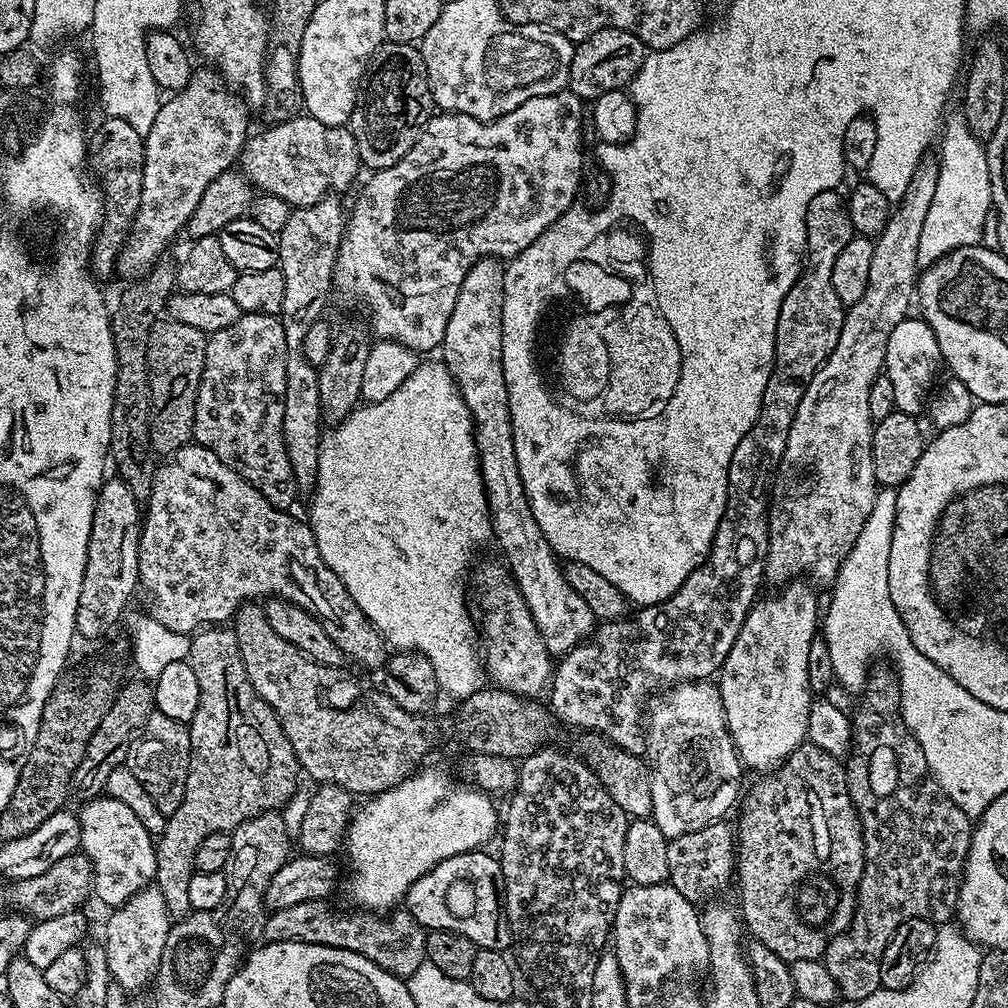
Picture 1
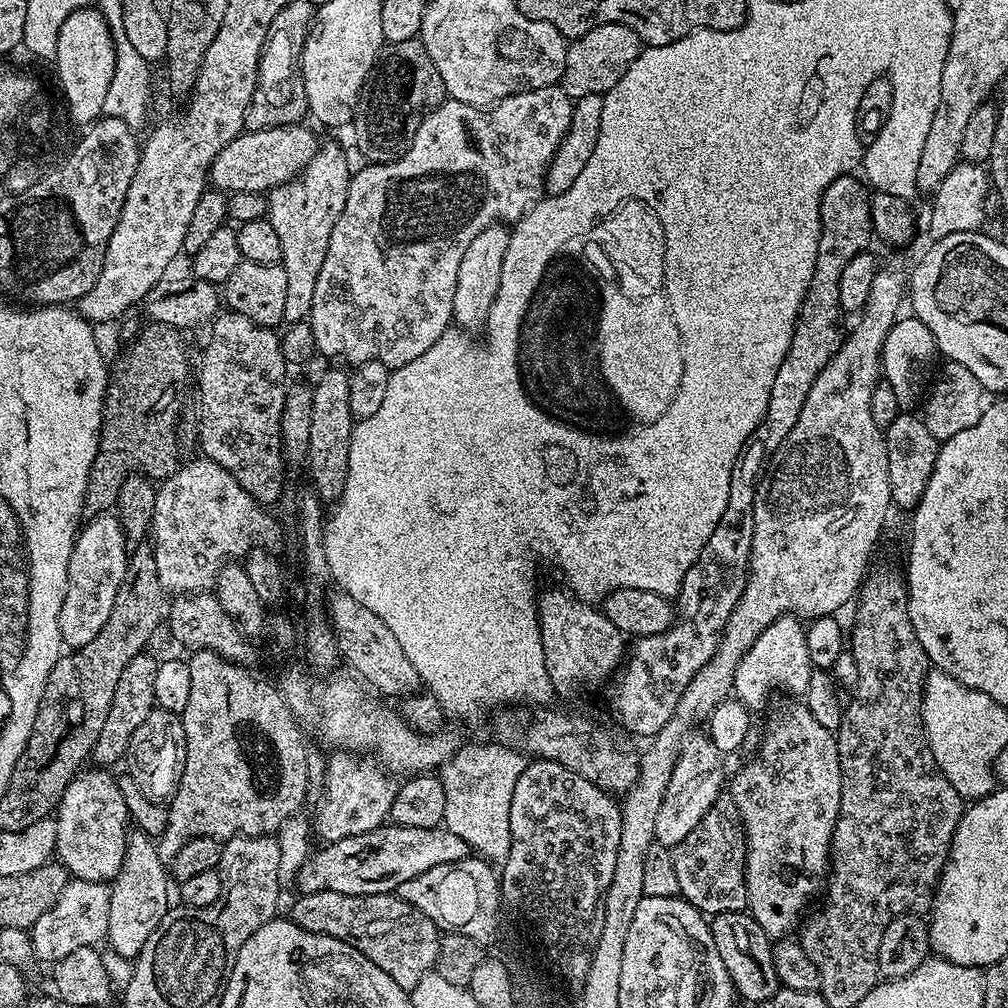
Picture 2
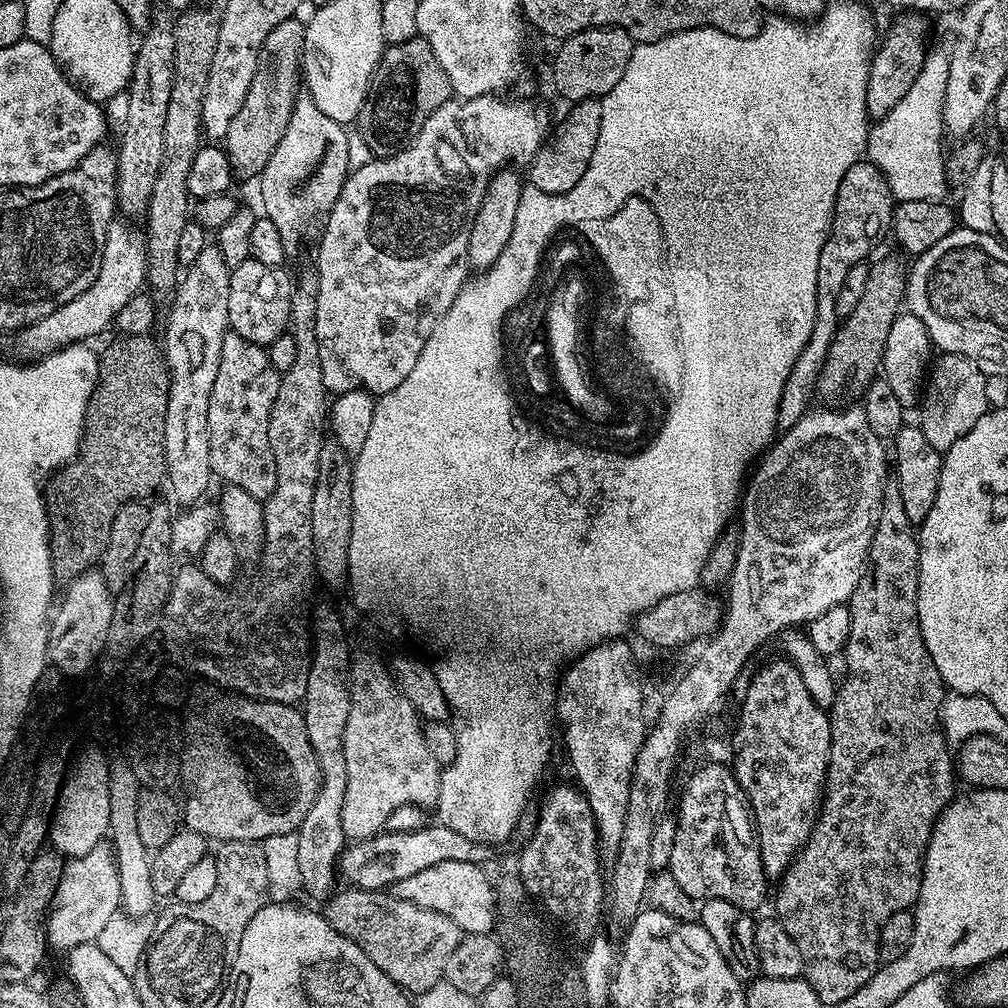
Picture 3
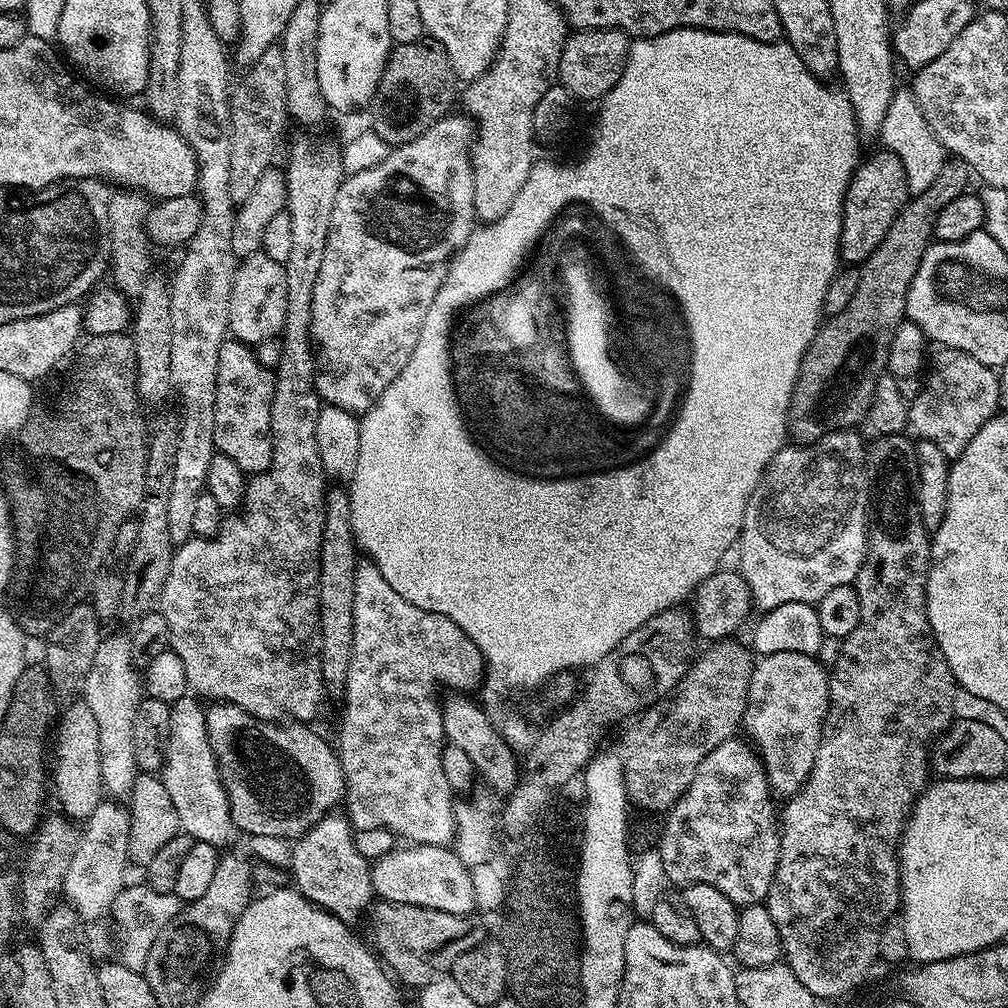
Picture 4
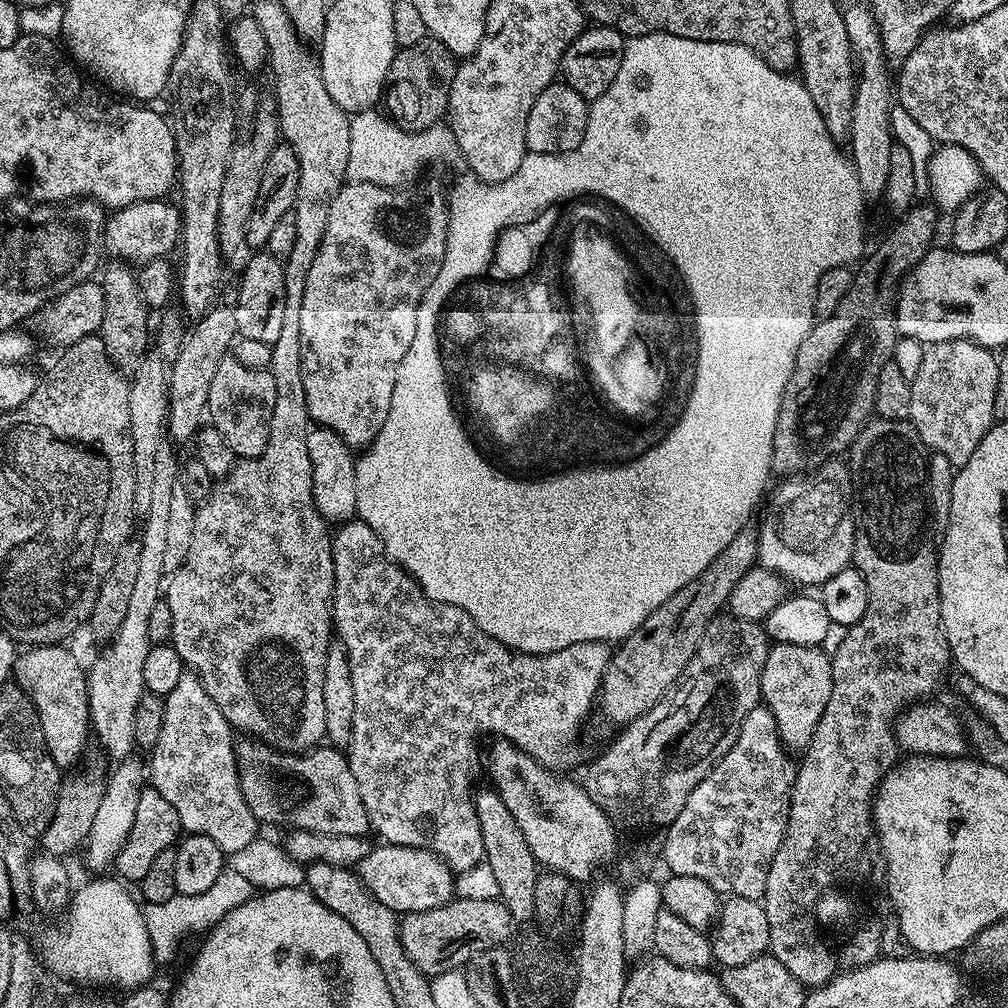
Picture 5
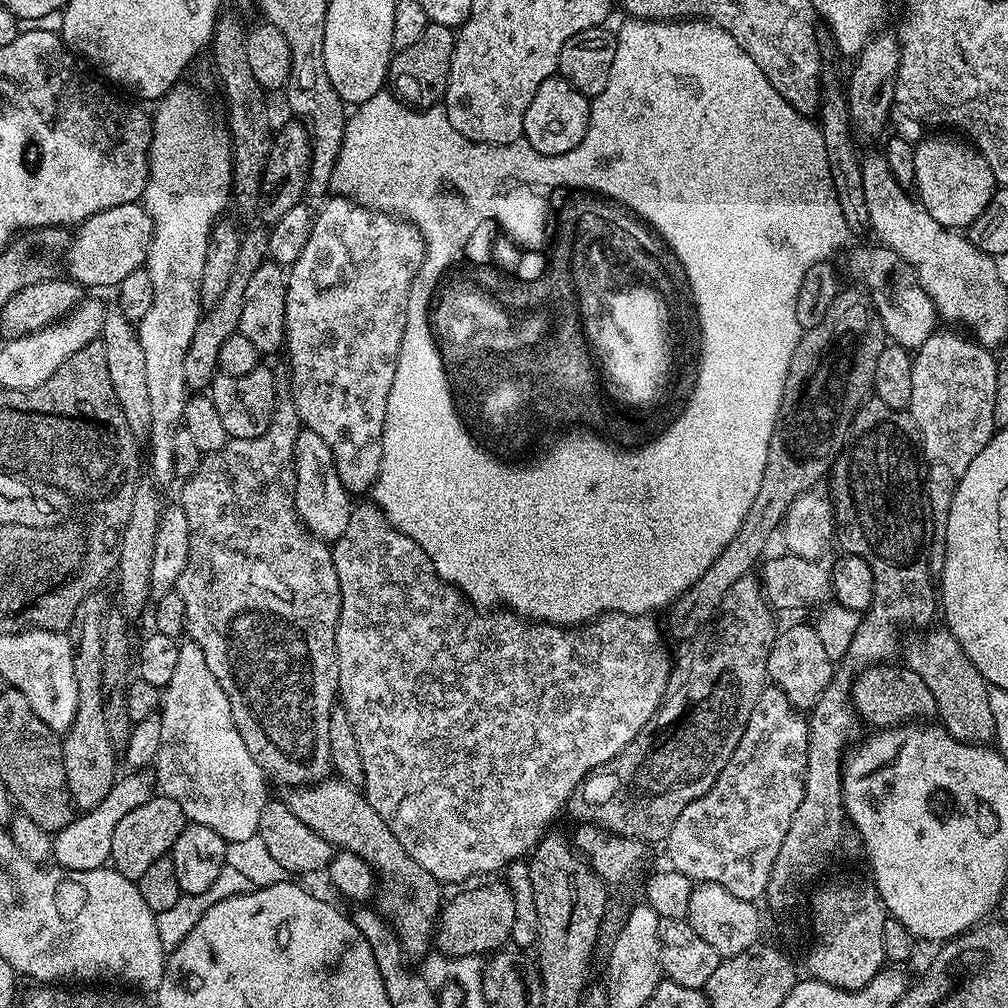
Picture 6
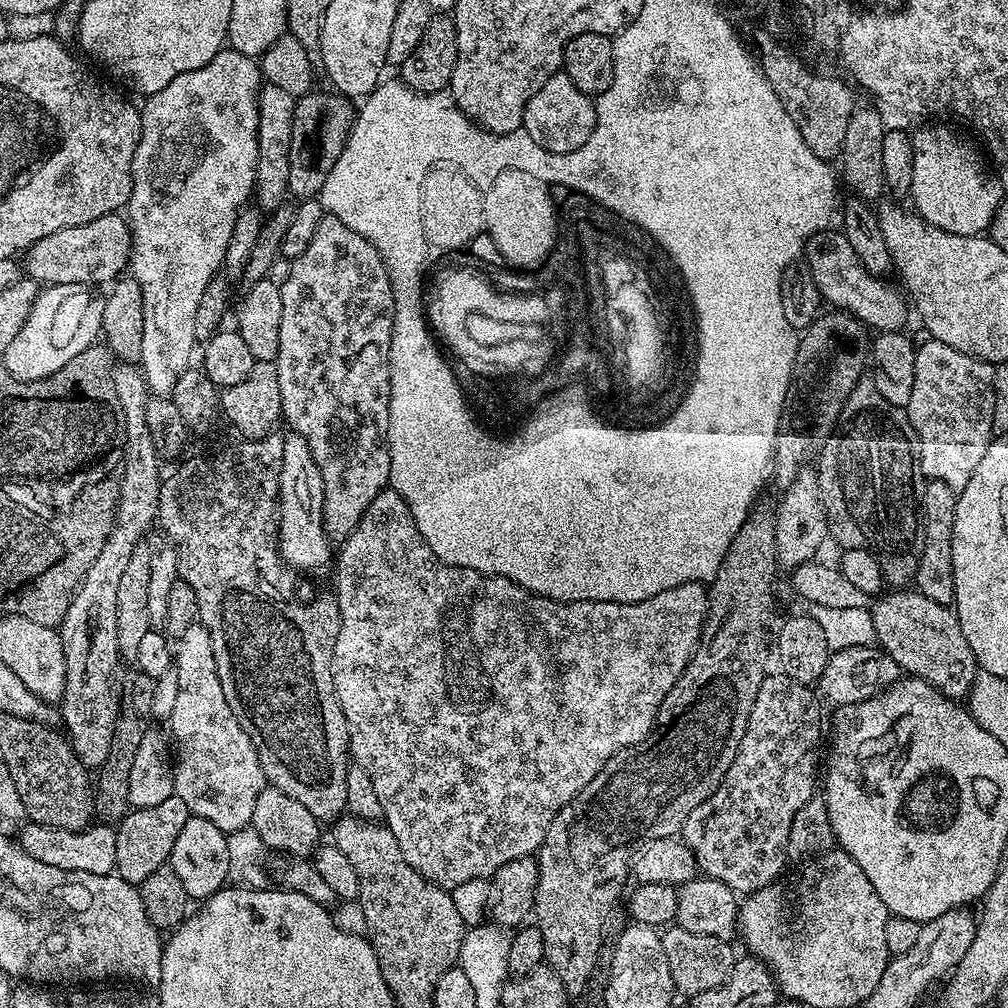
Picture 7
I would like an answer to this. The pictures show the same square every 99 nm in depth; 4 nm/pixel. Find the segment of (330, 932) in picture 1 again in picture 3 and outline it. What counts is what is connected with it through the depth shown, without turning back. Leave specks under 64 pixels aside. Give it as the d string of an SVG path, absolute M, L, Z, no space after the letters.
M351 886L345 889L345 892L337 891L327 897L325 904L328 905L322 908L322 915L328 919L330 926L334 926L334 930L338 930L338 934L350 938L350 942L354 942L358 950L362 950L362 954L366 954L366 958L370 958L370 962L382 970L382 974L389 976L409 994L425 992L430 990L430 986L441 983L446 962L450 959L450 953L458 947L462 935L454 918L446 918L446 914L438 914L422 906L414 906L414 902L406 902L388 890L371 892Z

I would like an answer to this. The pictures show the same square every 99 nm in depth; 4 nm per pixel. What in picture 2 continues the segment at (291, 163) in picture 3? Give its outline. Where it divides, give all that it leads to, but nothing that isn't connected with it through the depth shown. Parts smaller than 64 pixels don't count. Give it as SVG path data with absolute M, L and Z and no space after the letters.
M321 143L299 176L267 193L266 218L278 234L278 242L282 242L280 263L286 270L284 319L289 325L303 321L312 308L314 285L322 271L322 262L326 262L326 246L330 246L334 222L338 222L338 214L342 214L342 206L346 206L346 190L350 190L353 171L343 147Z

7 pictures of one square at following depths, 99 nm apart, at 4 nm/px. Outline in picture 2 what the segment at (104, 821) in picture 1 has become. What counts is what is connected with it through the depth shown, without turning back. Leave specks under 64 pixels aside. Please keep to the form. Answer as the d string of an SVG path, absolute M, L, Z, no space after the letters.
M100 766L89 767L89 772L80 770L62 793L60 802L56 805L54 819L56 821L56 851L59 863L68 869L69 873L78 880L99 880L111 882L115 880L124 865L124 857L128 855L128 833L130 817L126 798L122 798L122 790L117 777L111 776L111 771Z

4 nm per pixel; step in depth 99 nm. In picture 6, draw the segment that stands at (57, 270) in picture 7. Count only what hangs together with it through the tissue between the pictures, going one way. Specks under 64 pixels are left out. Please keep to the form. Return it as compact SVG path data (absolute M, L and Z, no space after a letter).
M143 203L110 206L110 210L94 214L71 233L66 253L67 279L76 281L85 289L115 289L122 278L147 265L151 241L152 219Z

